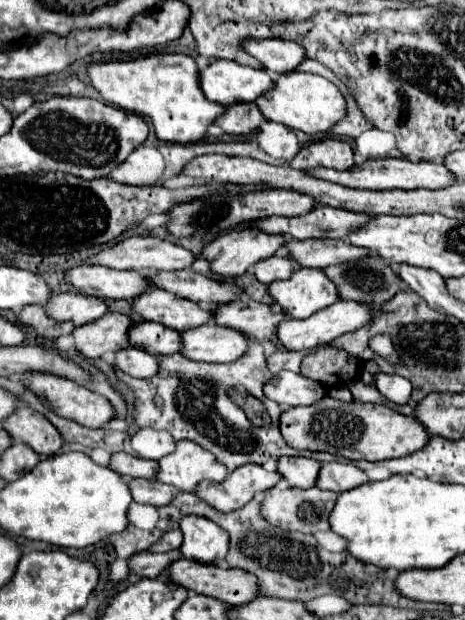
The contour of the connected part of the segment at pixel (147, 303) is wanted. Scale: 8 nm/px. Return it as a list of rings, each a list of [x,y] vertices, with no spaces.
[[[146,289],[130,303],[134,313],[138,313],[144,321],[160,321],[164,327],[170,327],[174,331],[184,331],[208,323],[212,319],[214,307],[180,301],[180,297],[172,297],[172,293],[164,293],[162,289]]]

